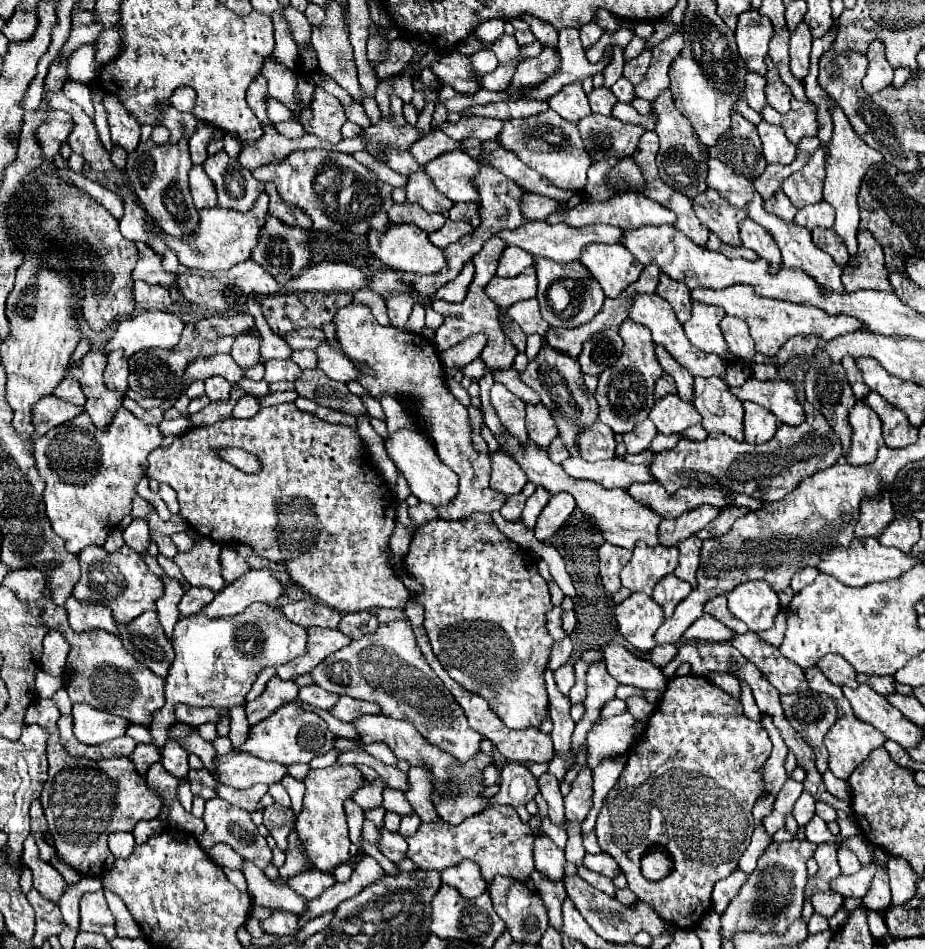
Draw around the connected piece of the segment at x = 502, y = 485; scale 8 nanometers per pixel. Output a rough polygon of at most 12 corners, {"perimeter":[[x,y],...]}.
{"perimeter":[[504,451],[488,453],[490,487],[502,495],[520,493],[526,475]]}

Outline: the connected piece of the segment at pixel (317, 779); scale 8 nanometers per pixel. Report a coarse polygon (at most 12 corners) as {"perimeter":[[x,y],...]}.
{"perimeter":[[352,765],[304,779],[298,835],[318,871],[350,859],[344,799],[362,785]]}

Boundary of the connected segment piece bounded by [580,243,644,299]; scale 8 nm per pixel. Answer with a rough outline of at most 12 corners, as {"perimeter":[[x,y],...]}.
{"perimeter":[[590,245],[580,259],[606,297],[638,281],[644,265],[624,245]]}

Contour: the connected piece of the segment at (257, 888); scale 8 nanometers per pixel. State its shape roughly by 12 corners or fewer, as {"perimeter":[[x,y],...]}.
{"perimeter":[[246,863],[242,871],[254,905],[270,911],[306,911],[306,899],[275,885]]}

